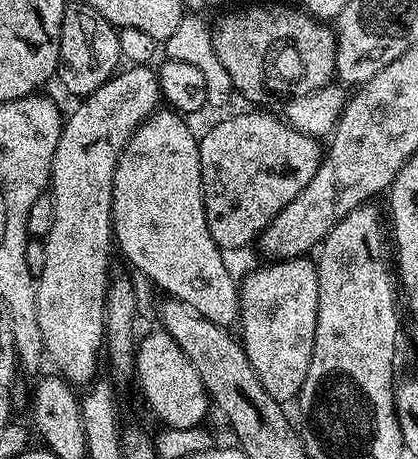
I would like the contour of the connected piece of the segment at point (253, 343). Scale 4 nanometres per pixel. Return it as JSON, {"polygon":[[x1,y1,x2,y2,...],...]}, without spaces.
{"polygon":[[311,257,285,258,264,264,261,268,248,271,238,282,240,292,240,317,238,341,244,348,250,364,262,388,271,398,281,404,299,395,302,384,306,380,306,368,310,368,310,356,314,352,314,328,318,316,318,280,316,279,316,263]]}

